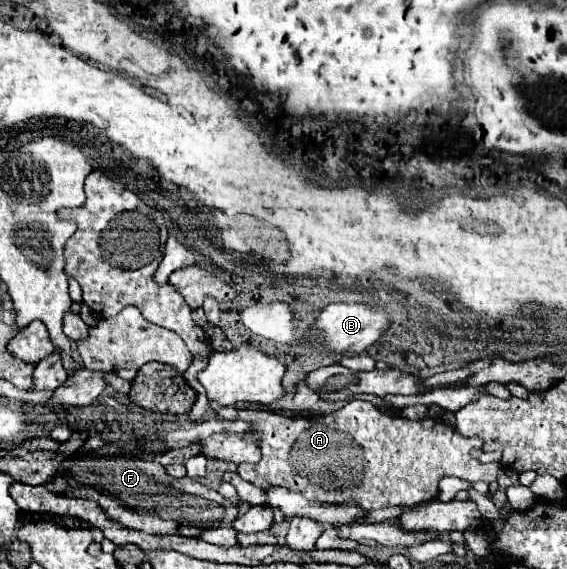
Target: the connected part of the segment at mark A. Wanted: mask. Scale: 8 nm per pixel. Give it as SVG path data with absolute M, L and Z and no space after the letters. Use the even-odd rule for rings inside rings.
M350 400L340 410L322 418L296 418L266 410L240 410L238 416L250 424L248 434L258 436L262 452L260 462L238 464L238 476L262 490L270 486L284 486L288 490L298 490L306 498L318 498L318 502L346 502L348 498L354 498L362 510L400 504L412 506L434 500L438 496L438 482L444 476L456 476L470 484L494 482L500 470L498 462L482 464L470 456L470 450L480 448L482 440L460 436L454 428L446 428L440 418L410 422L400 416L386 416L368 400Z

